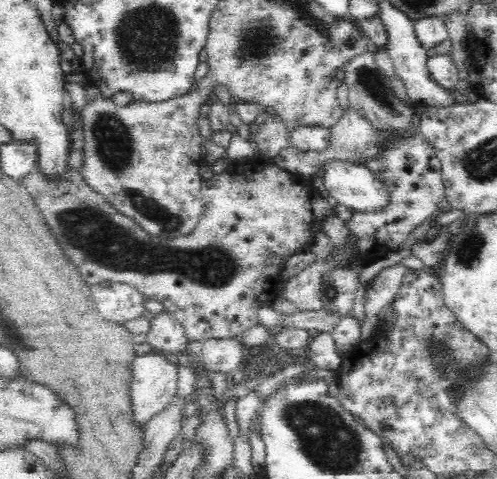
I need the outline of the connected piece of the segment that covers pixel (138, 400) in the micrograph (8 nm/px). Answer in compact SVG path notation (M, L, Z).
M160 353L136 356L132 364L131 400L134 414L146 425L176 396L177 368Z

